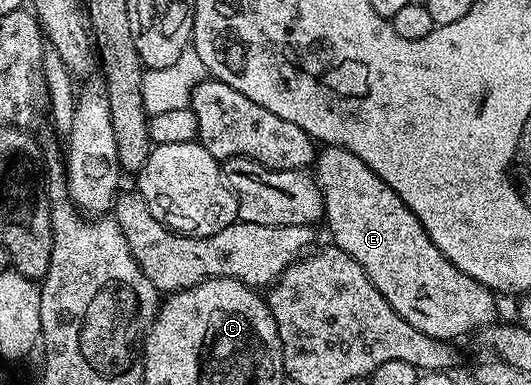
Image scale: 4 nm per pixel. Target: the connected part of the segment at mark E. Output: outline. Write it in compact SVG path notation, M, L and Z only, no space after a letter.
M324 146L316 155L314 177L324 193L323 221L328 222L331 241L362 264L374 288L386 296L390 308L402 320L431 338L457 340L471 330L479 331L497 317L497 295L454 268L438 252L418 216L402 204L398 192L362 164L354 152L341 146Z

